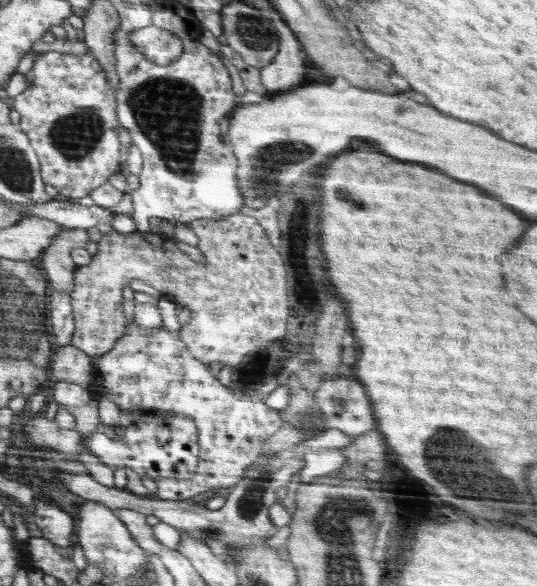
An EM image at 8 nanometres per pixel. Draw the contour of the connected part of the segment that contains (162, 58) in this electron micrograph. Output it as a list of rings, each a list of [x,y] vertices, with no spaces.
[[[150,25],[130,34],[130,41],[146,58],[160,66],[176,61],[182,54],[183,44],[169,30]]]

